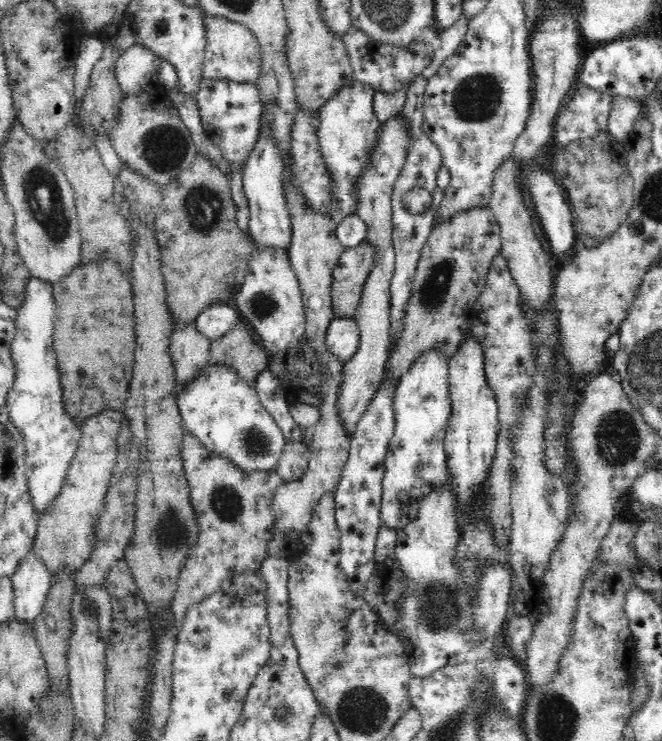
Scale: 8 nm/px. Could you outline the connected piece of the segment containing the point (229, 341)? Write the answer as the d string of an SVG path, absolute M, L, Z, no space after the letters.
M240 319L221 339L211 341L209 362L212 364L222 363L228 368L234 369L240 380L255 388L259 372L269 366L270 354L258 342L258 336L252 332L249 324Z

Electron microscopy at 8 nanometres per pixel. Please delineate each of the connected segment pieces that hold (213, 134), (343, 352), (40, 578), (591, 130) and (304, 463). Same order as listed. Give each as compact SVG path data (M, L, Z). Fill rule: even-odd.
M206 80L199 84L196 100L200 120L207 136L218 145L220 153L230 164L240 165L240 170L258 142L261 116L264 112L258 85L234 80Z
M335 317L329 324L325 345L340 363L356 354L360 342L360 329L353 317Z
M32 550L11 576L15 592L15 620L33 624L44 609L53 577Z
M578 84L563 102L555 118L554 140L558 147L609 132L611 96Z
M287 441L275 472L284 482L299 481L307 472L311 452L304 443Z

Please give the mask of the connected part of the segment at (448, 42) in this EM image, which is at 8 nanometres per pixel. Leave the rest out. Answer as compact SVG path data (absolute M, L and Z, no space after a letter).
M463 15L461 18L447 30L438 34L440 38L440 49L435 50L435 56L431 64L423 70L422 75L427 80L430 80L436 72L439 72L440 66L446 61L446 58L456 53L456 50L462 44L465 35L467 34L469 21Z

